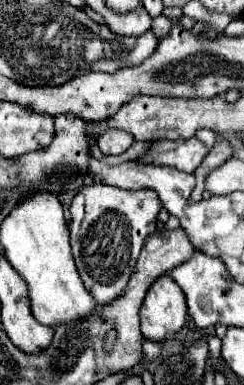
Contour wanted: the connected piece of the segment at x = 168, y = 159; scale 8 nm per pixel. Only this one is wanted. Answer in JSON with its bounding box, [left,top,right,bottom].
[137,137,207,173]

